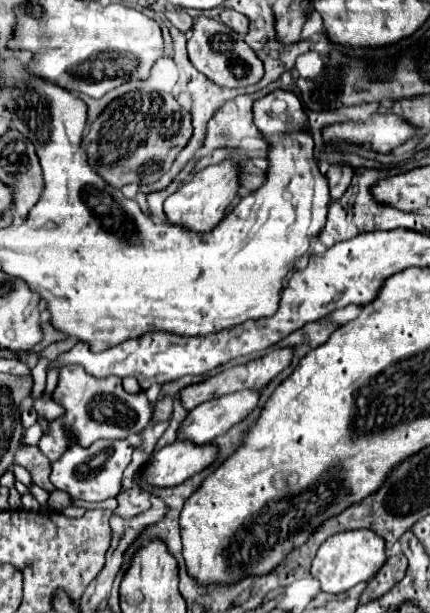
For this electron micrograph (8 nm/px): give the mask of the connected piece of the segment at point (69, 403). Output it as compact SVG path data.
M77 364L63 366L59 370L59 384L53 392L53 400L57 404L61 404L67 410L67 414L63 418L51 422L51 432L43 434L43 438L39 440L41 452L51 462L61 458L63 450L67 450L67 446L69 446L69 440L63 432L65 428L73 430L73 436L77 438L77 442L81 446L89 446L99 438L117 440L117 438L127 438L129 434L139 434L151 420L151 404L149 404L145 392L129 394L123 390L121 378L117 378L117 376L95 378L95 376L89 376Z

